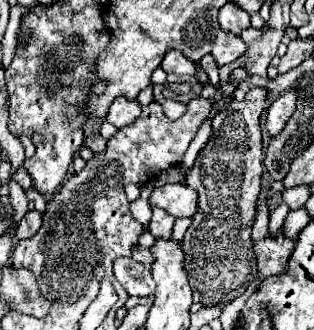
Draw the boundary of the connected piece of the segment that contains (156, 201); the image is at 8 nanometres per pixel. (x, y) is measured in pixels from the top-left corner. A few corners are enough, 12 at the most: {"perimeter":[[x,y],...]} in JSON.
{"perimeter":[[183,184],[155,188],[151,206],[175,218],[191,218],[197,192]]}

